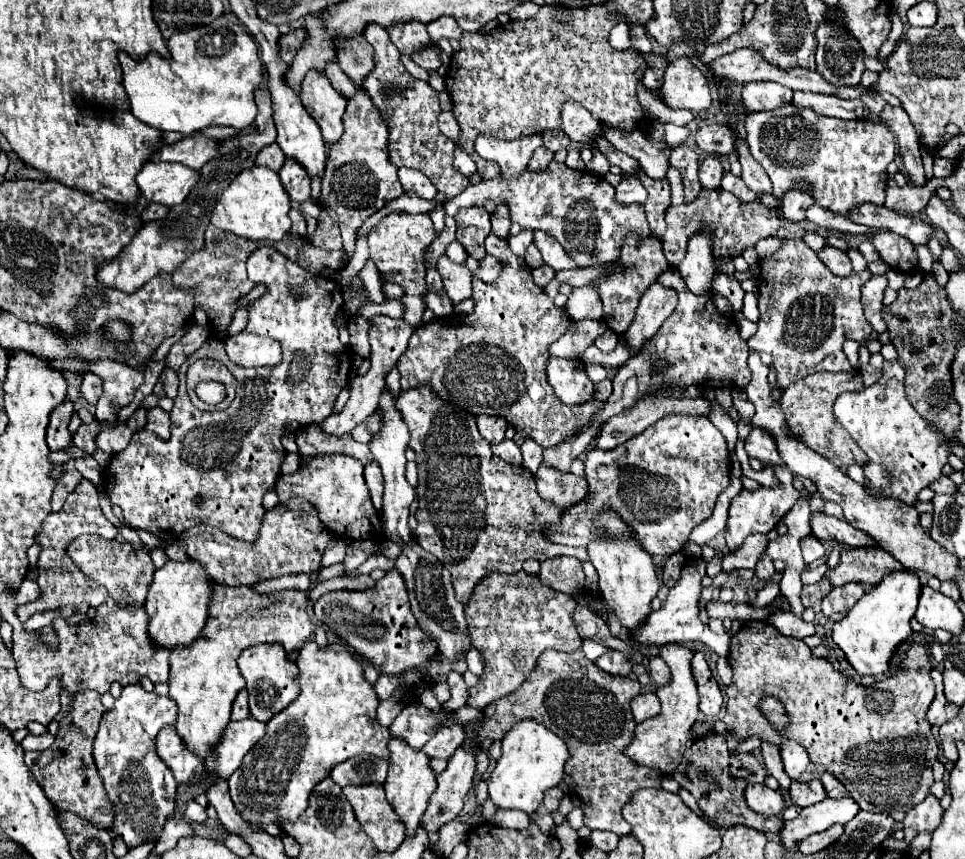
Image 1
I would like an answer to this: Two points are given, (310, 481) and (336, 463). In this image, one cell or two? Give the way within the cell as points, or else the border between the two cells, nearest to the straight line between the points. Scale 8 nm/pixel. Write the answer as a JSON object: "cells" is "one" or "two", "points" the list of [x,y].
{"cells":"one","points":[[319,480]]}

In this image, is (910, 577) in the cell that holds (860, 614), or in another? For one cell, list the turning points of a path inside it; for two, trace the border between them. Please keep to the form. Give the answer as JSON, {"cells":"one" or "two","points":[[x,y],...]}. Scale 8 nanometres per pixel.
{"cells":"one","points":[[898,601]]}

